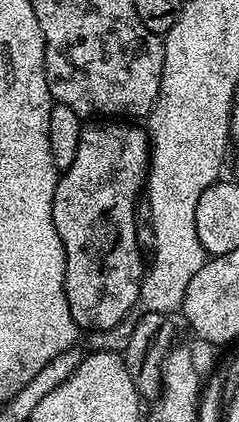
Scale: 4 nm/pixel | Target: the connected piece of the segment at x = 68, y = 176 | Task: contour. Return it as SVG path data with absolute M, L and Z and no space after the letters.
M112 119L107 123L100 123L104 125L88 125L85 124L80 131L80 138L78 139L78 151L74 154L74 163L70 163L70 167L63 170L59 174L58 180L56 182L56 190L54 191L54 199L52 200L52 214L54 215L54 227L58 231L58 239L62 239L62 247L64 248L64 290L66 291L66 299L68 300L68 306L70 307L70 315L74 319L74 323L81 329L112 329L128 312L133 312L136 309L136 301L140 298L140 283L146 272L145 262L140 262L140 245L136 242L136 192L143 190L145 188L148 179L148 166L150 164L150 137L143 128L140 129L139 124L136 123L121 123L119 120Z

